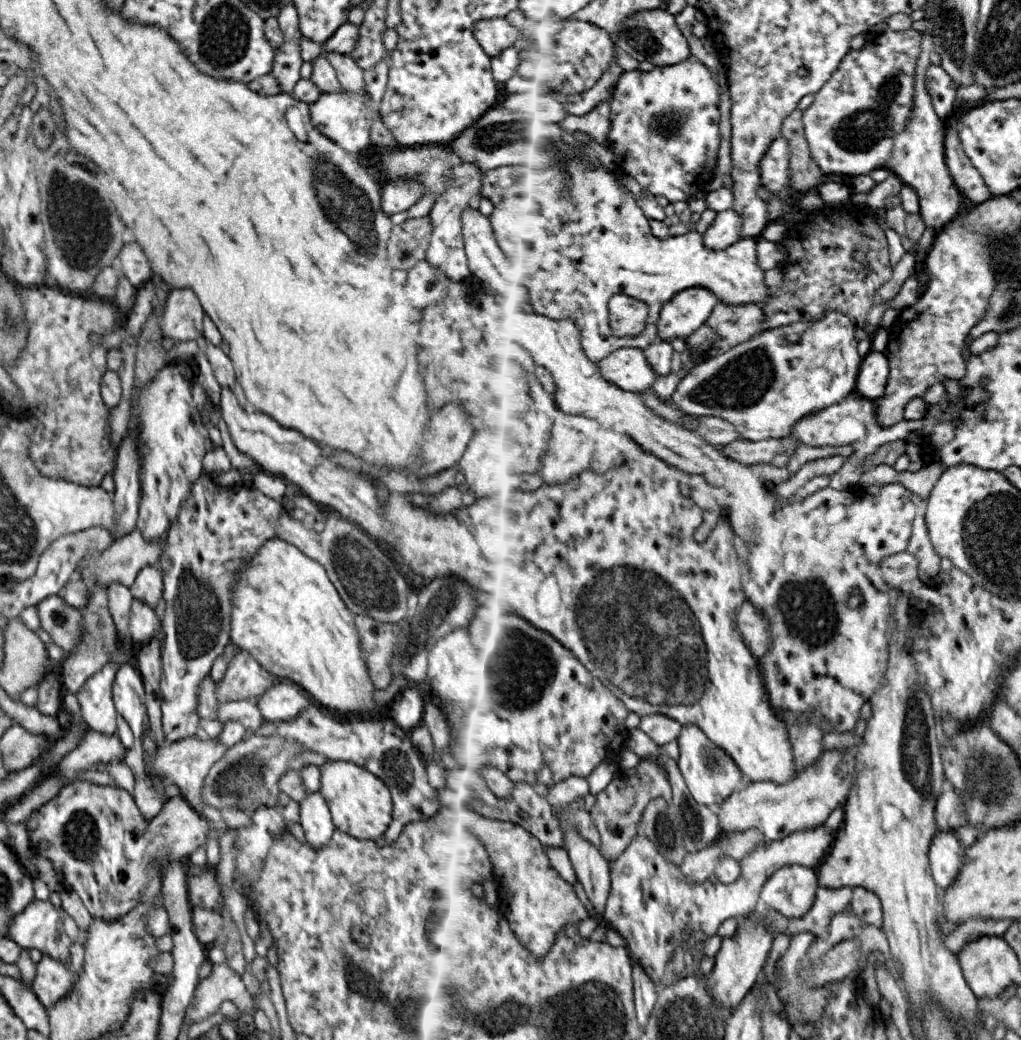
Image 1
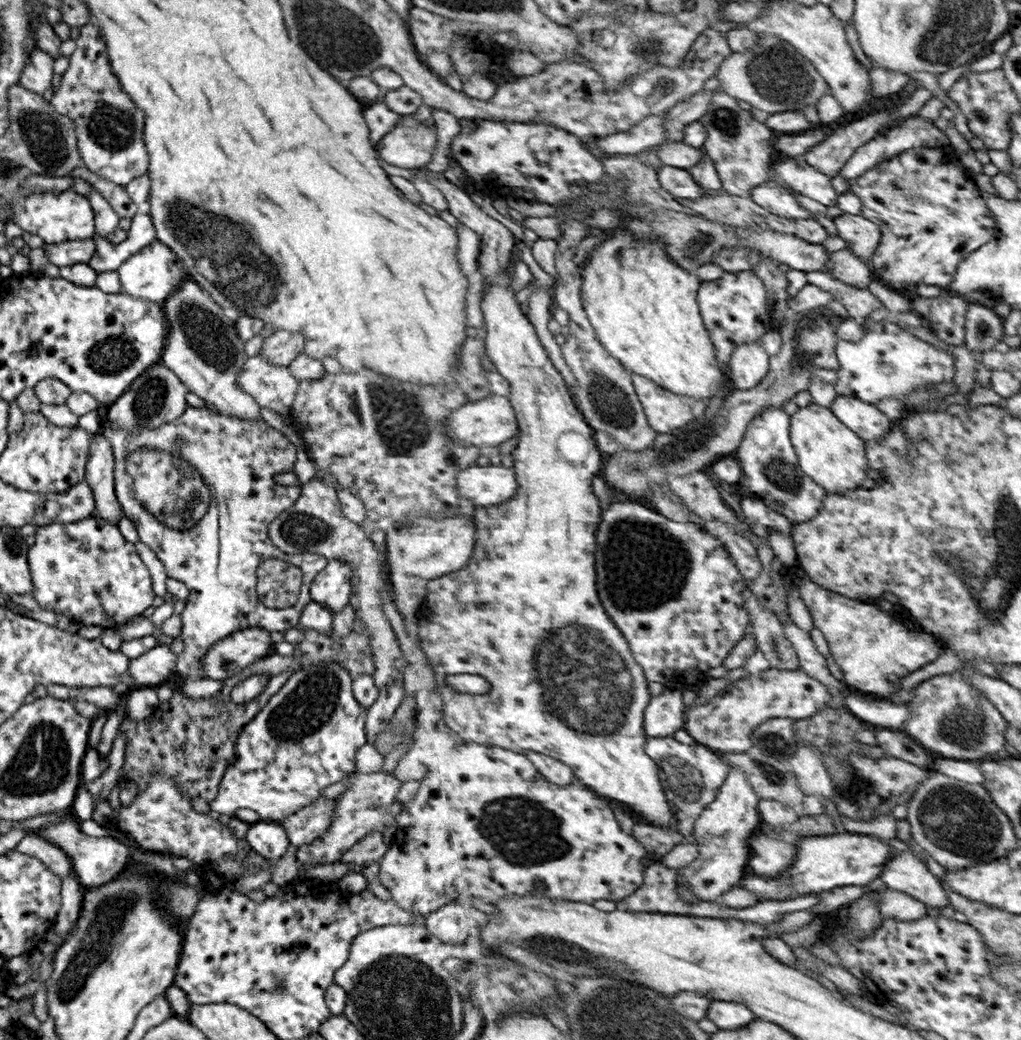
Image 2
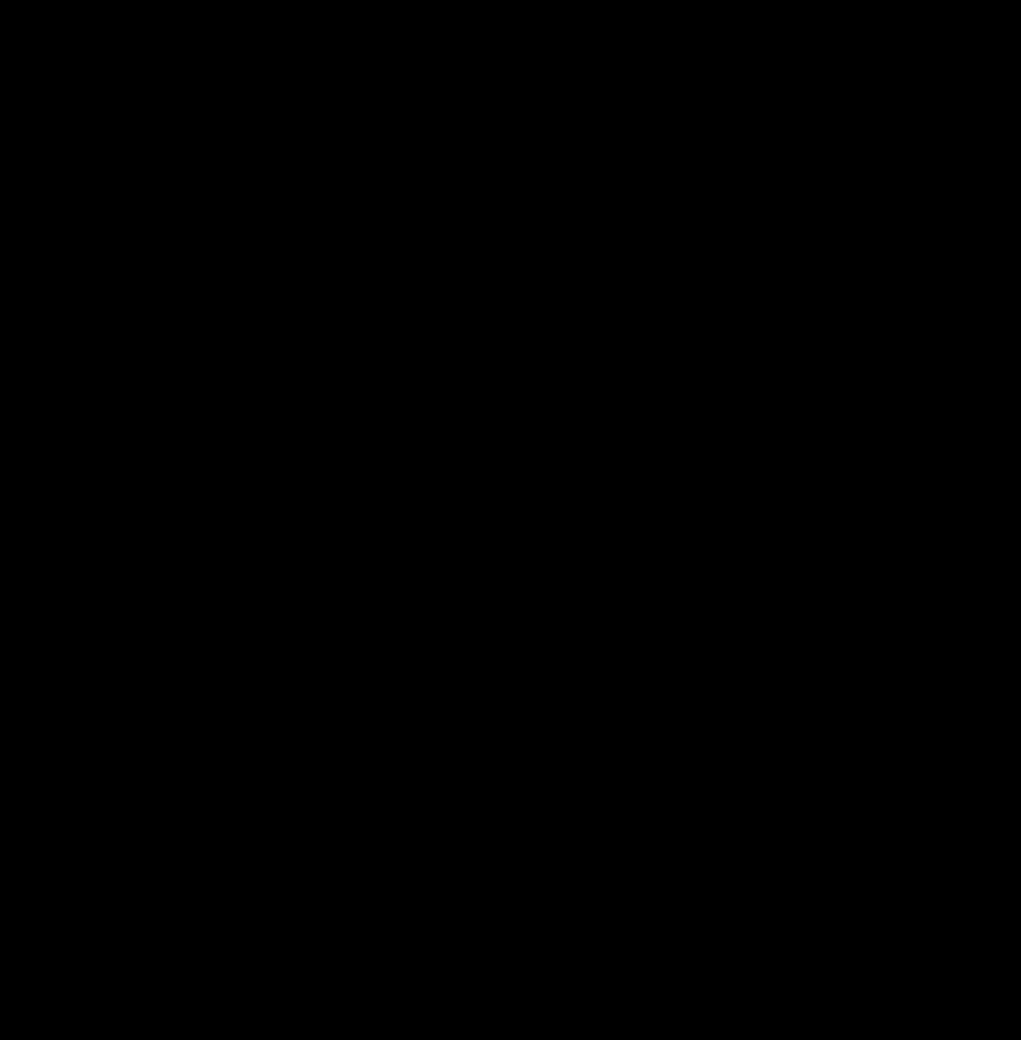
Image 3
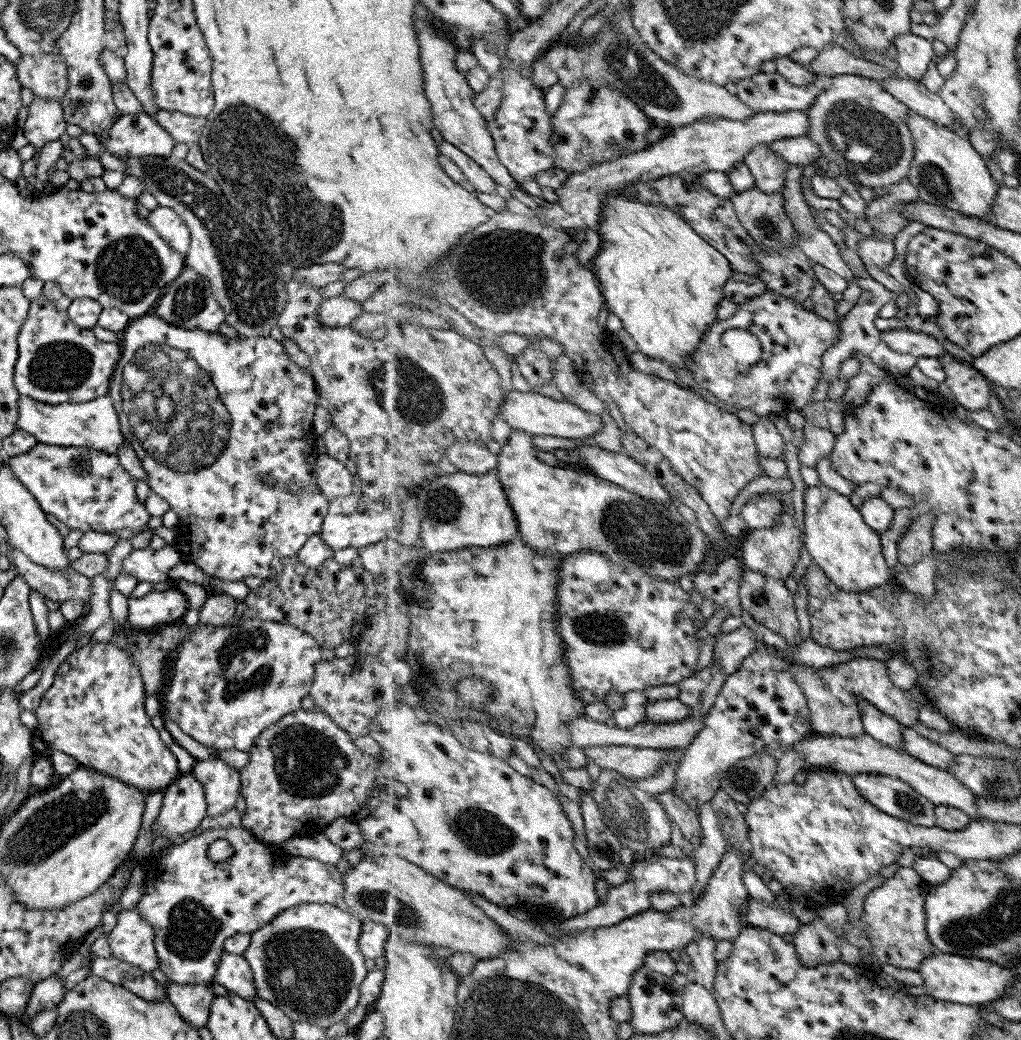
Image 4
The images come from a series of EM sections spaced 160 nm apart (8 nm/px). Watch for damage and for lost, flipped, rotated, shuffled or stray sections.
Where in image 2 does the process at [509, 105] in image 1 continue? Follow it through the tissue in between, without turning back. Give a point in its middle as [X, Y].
[99, 475]

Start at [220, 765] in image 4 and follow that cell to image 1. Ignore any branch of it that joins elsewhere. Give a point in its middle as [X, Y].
[851, 422]

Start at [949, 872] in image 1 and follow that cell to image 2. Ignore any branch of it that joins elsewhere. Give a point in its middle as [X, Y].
[730, 1016]

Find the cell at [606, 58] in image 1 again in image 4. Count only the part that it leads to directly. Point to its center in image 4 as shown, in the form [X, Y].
[57, 363]

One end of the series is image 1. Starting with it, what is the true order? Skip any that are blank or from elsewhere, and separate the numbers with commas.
1, 2, 4

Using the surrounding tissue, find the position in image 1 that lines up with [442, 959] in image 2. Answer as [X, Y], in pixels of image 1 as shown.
[951, 568]

